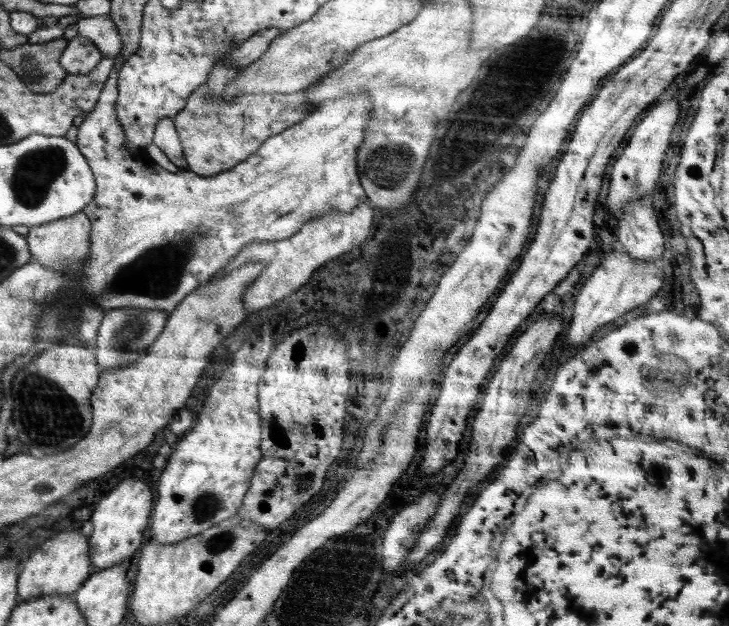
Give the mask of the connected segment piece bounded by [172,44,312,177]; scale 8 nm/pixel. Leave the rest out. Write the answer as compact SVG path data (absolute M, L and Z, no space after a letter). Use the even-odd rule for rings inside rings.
M231 44L210 69L206 81L188 97L184 108L172 119L176 127L188 170L200 176L211 177L231 170L247 160L260 148L266 139L285 131L289 126L304 120L312 108L308 103L311 88L292 94L262 93L238 94L232 101L222 99L223 93L242 72L244 65L226 65L224 58L230 57L239 47Z

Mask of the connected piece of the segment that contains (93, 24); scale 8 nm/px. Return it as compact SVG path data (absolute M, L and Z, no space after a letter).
M109 14L98 15L94 18L81 18L76 26L78 26L78 34L88 38L103 58L115 59L122 51L120 30Z

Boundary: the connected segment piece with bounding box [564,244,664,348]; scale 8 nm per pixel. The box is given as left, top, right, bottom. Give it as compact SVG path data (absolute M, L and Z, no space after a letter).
M622 245L613 246L602 258L602 264L596 266L596 270L586 279L580 292L576 296L574 304L574 316L572 322L566 325L566 346L578 346L586 342L594 330L598 330L602 324L608 324L632 310L634 306L640 306L648 302L664 284L664 272L654 264L655 261L636 261L626 253Z

